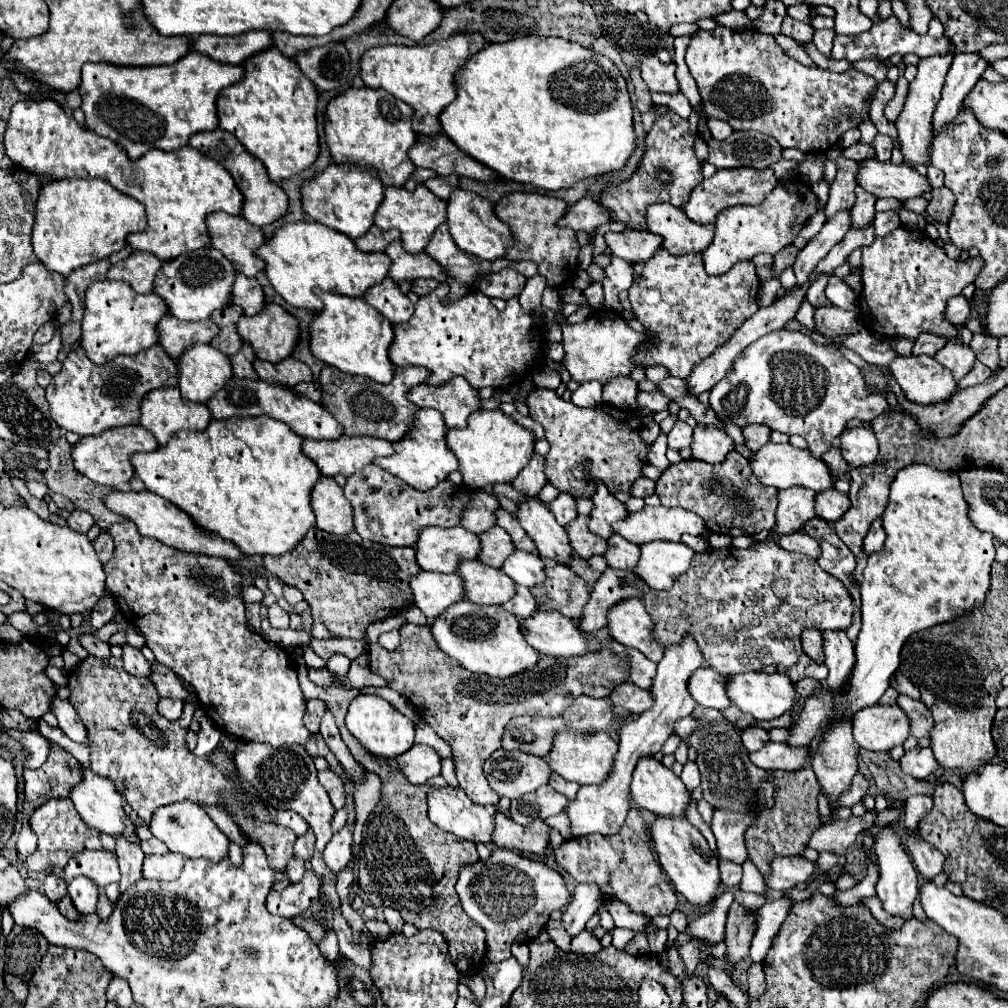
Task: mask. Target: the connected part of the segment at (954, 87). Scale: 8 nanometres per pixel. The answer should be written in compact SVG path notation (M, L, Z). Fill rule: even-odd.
M957 54L955 56L951 70L947 74L947 80L945 80L943 96L933 112L933 122L931 122L933 138L939 136L945 124L955 120L955 116L961 110L959 104L963 104L963 96L967 96L967 92L975 86L975 82L981 78L987 66L989 64L983 58L979 58L979 54Z

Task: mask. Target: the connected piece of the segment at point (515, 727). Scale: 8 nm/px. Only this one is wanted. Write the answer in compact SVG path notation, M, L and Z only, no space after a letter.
M519 716L513 718L503 734L503 750L521 750L547 758L555 734L567 730L565 720L559 718L531 718Z

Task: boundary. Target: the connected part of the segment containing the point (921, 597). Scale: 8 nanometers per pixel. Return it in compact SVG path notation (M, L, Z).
M911 464L897 472L893 484L891 484L891 496L889 504L883 512L883 528L887 532L887 540L879 552L873 552L867 560L867 568L863 572L861 588L861 632L857 636L855 644L855 672L851 674L853 680L849 680L849 688L843 694L825 692L823 696L813 694L797 722L789 728L791 738L789 746L805 746L815 750L817 742L815 738L823 734L823 730L829 726L835 718L845 718L855 714L857 710L865 706L873 706L879 702L879 698L889 688L889 678L899 668L901 660L901 648L905 640L913 632L927 630L931 626L943 624L951 620L951 614L967 612L971 608L977 608L983 604L985 594L989 590L991 580L991 564L995 562L995 546L993 546L993 534L981 532L975 528L975 524L969 520L967 514L969 506L961 492L961 480L957 474L937 470L927 464Z

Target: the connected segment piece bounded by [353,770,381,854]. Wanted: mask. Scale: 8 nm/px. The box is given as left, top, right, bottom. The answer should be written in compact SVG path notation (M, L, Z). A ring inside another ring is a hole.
M363 770L363 784L355 784L353 790L353 800L355 804L355 832L353 837L353 854L360 852L361 842L363 841L362 830L367 816L379 802L381 794L381 780L379 776Z

